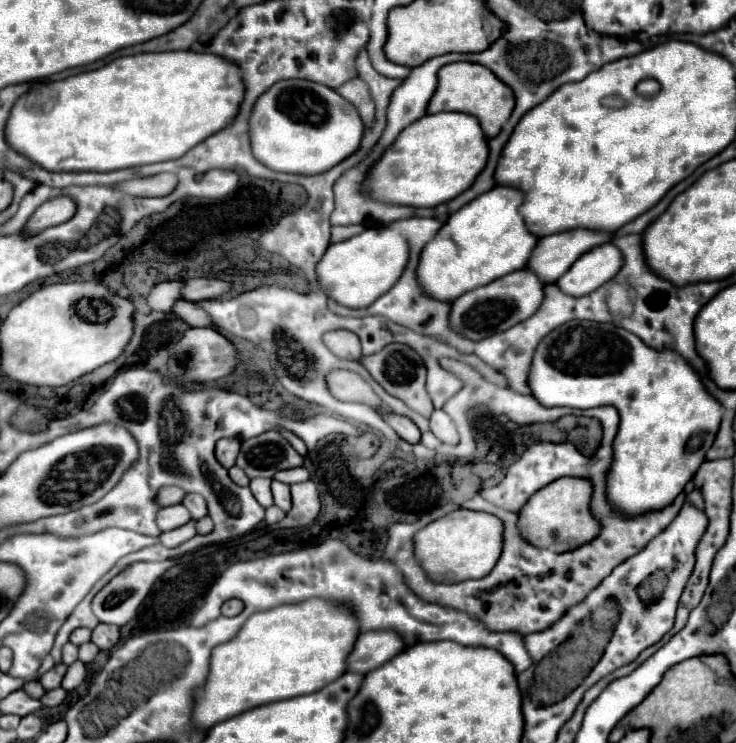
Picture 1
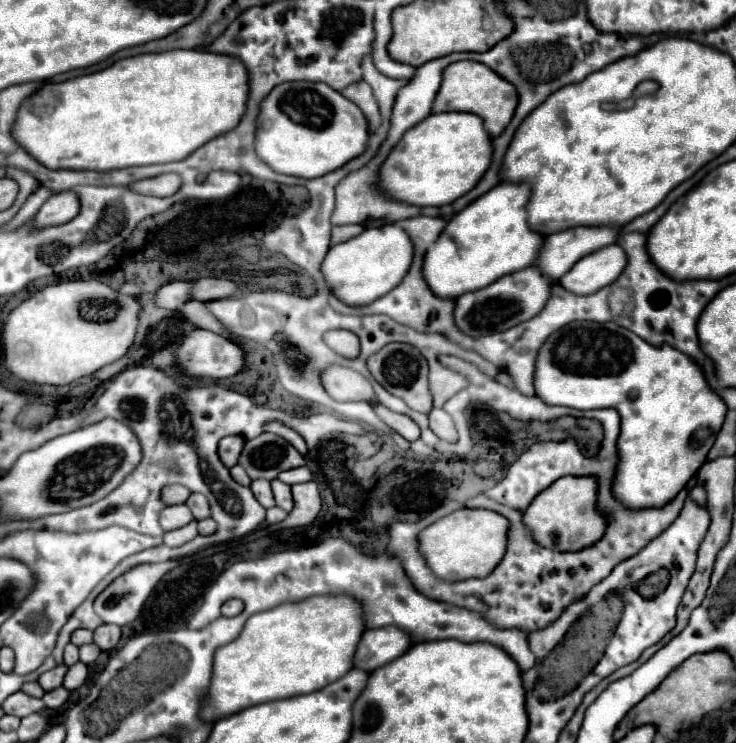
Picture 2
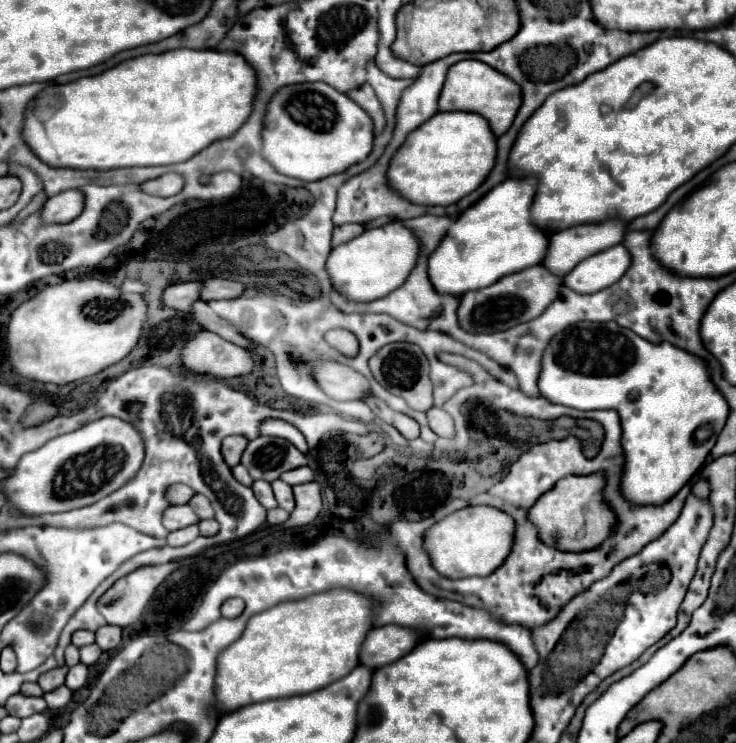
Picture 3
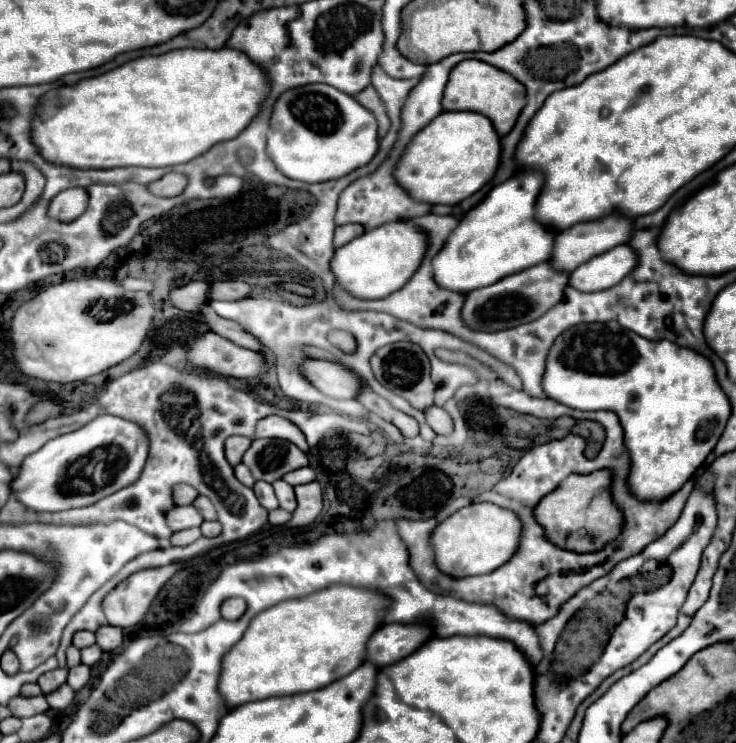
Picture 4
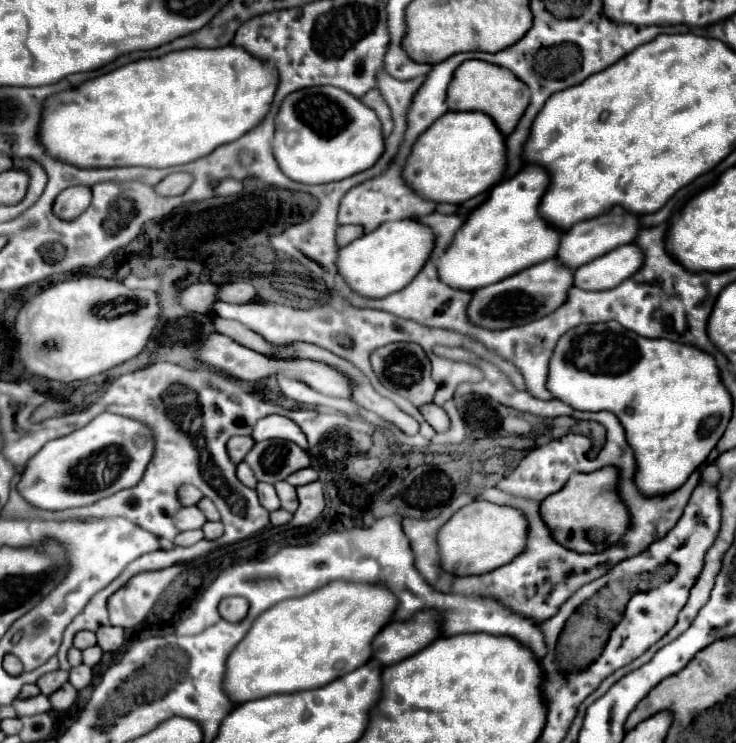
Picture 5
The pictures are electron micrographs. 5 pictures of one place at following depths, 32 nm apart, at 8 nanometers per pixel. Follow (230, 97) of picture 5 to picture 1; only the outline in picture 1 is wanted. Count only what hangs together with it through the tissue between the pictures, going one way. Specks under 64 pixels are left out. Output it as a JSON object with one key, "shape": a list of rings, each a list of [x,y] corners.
{"shape":[[[192,50],[116,58],[100,70],[70,76],[60,82],[38,84],[12,108],[6,136],[16,152],[52,172],[110,172],[176,160],[208,136],[230,126],[238,116],[244,100],[244,80],[240,74],[240,68],[226,58]]]}

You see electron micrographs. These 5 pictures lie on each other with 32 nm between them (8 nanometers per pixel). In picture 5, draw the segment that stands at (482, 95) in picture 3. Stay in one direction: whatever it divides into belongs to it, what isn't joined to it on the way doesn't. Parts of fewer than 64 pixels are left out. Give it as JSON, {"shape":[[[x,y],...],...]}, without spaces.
{"shape":[[[466,60],[458,70],[448,88],[448,106],[450,110],[478,110],[496,122],[502,134],[512,134],[516,124],[520,122],[526,106],[530,104],[530,90],[528,86],[512,76],[510,70],[484,62],[484,60]]]}

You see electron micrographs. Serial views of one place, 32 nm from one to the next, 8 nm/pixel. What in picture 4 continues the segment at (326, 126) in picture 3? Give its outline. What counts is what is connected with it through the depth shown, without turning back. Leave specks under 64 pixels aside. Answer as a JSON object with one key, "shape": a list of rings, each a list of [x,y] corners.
{"shape":[[[308,84],[288,90],[276,102],[272,114],[272,134],[268,136],[268,154],[276,168],[292,180],[326,182],[342,178],[356,168],[366,166],[378,152],[378,122],[374,114],[356,102],[350,94],[326,84]]]}

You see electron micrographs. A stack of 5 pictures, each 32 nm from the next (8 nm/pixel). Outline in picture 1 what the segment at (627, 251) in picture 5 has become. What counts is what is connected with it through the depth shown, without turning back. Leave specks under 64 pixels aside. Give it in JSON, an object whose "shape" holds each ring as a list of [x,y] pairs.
{"shape":[[[604,244],[582,254],[580,260],[576,260],[572,268],[562,278],[558,278],[556,284],[570,296],[590,294],[592,290],[612,280],[620,272],[622,264],[622,252],[614,244]]]}

